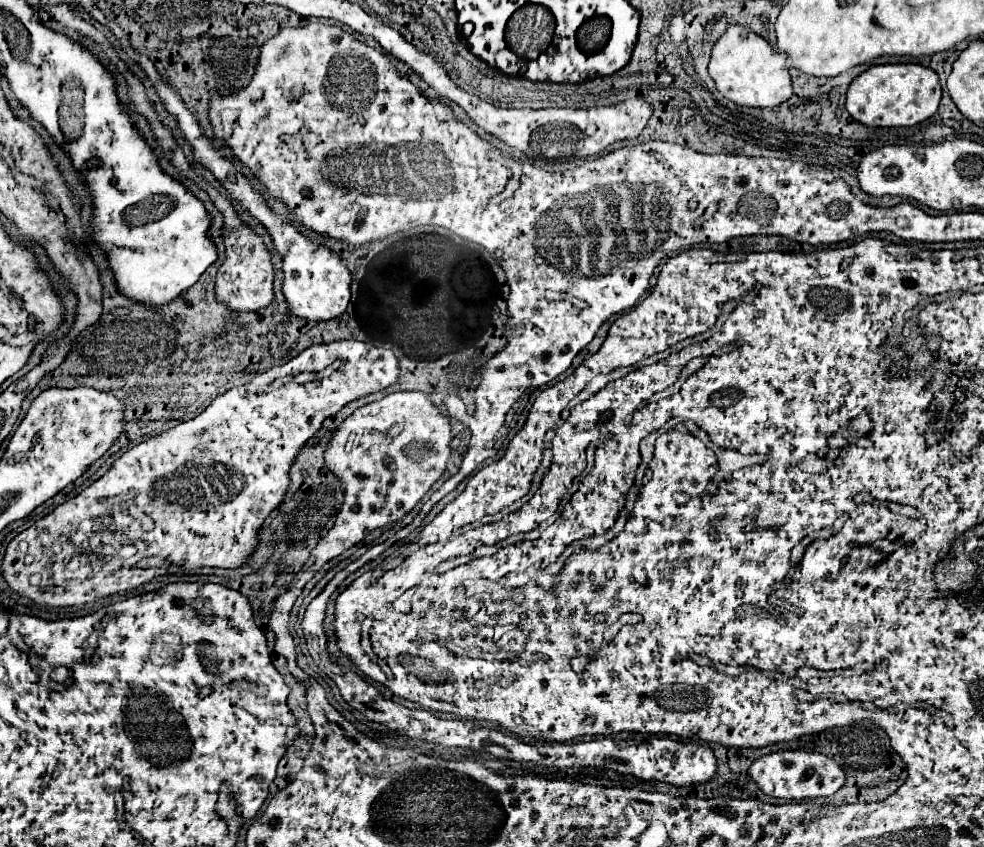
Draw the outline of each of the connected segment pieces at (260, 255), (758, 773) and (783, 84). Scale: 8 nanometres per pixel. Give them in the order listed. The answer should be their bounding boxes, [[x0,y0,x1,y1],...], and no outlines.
[[209,186,275,310],[751,750,847,800],[709,26,793,108]]

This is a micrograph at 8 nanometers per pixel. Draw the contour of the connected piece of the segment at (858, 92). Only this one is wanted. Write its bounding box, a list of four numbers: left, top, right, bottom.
[845,64,941,126]

